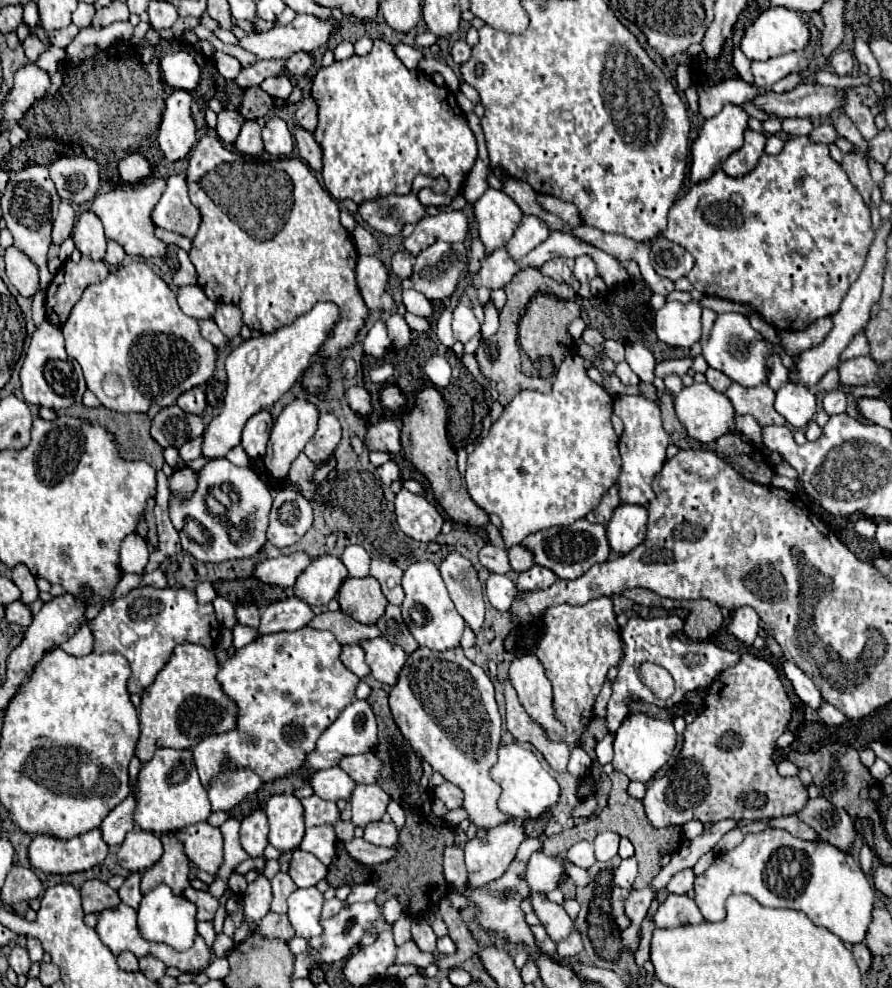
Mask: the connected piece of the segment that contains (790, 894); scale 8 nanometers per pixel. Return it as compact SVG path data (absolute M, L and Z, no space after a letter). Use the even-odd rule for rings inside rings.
M765 829L761 833L747 833L745 839L731 851L719 853L713 865L695 877L695 903L707 921L723 921L725 901L731 895L751 895L763 907L787 907L803 911L815 925L827 927L845 943L861 943L867 935L873 911L873 889L863 875L859 863L845 851L835 849L825 841L803 841L783 829Z

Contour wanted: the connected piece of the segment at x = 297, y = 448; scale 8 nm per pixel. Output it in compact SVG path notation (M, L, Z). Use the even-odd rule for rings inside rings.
M293 399L277 417L267 445L265 467L277 479L287 479L291 461L303 451L307 441L315 435L319 423L319 409L307 399Z

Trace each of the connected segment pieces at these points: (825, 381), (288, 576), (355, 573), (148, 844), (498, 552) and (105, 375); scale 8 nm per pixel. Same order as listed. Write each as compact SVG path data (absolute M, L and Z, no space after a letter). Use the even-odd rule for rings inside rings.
M834 368L827 372L823 379L815 387L809 388L809 391L813 394L818 394L819 392L829 392L837 389L841 386L839 381L839 374L837 368Z
M303 551L291 553L291 555L281 555L277 559L265 559L255 567L255 577L261 579L263 583L269 585L279 585L285 591L291 591L299 573L303 573L303 569L307 569L307 565L311 563L311 557Z
M349 545L345 551L343 551L343 557L341 557L343 565L347 567L349 575L351 577L367 577L369 575L369 555L367 551L361 547L361 545Z
M129 831L121 849L119 849L119 865L127 871L139 871L153 867L163 855L163 845L159 837L147 831Z
M487 543L481 551L479 551L479 563L483 567L487 567L491 573L509 573L509 559L507 559L507 551L503 547L495 547L491 543Z
M131 261L109 273L105 281L89 285L61 331L69 357L77 359L83 369L87 389L97 395L101 405L117 413L147 413L153 403L159 407L175 405L181 393L207 383L215 373L217 353L215 347L201 337L199 321L179 309L177 293L143 261Z

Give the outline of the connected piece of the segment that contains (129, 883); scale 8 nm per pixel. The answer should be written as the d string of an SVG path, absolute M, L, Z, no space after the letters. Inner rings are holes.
M131 873L131 875L125 879L125 883L121 885L121 889L119 889L121 901L127 903L127 905L133 907L133 909L139 907L141 897L143 897L141 891L139 891L139 881L141 881L141 875L139 875L139 873Z

